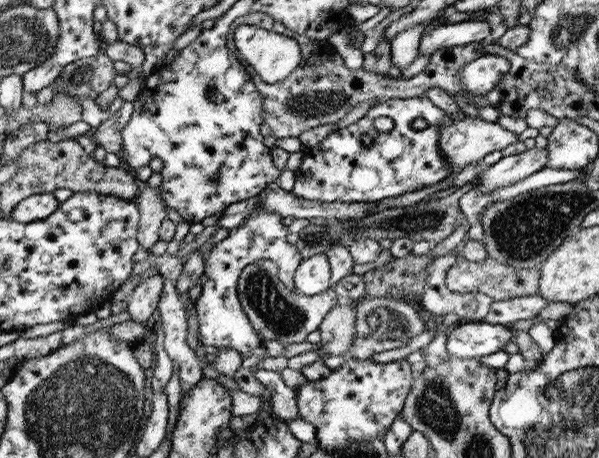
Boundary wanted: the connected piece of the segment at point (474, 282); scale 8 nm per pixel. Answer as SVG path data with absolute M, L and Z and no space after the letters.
M487 256L484 261L468 261L464 258L460 264L455 262L444 271L448 289L456 293L482 292L492 297L493 301L504 301L510 298L536 294L539 290L541 268L514 269L508 263L498 263Z

